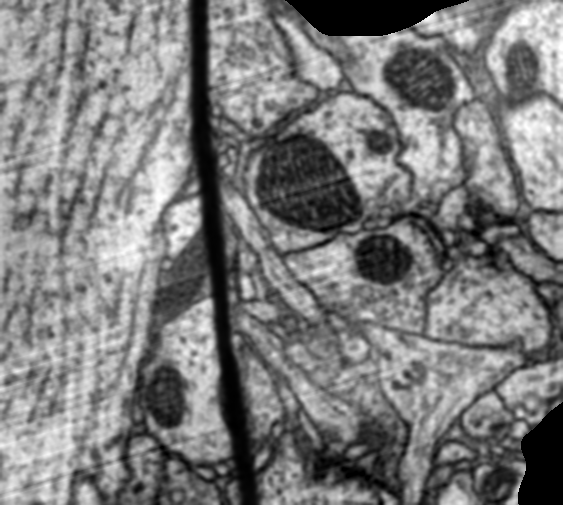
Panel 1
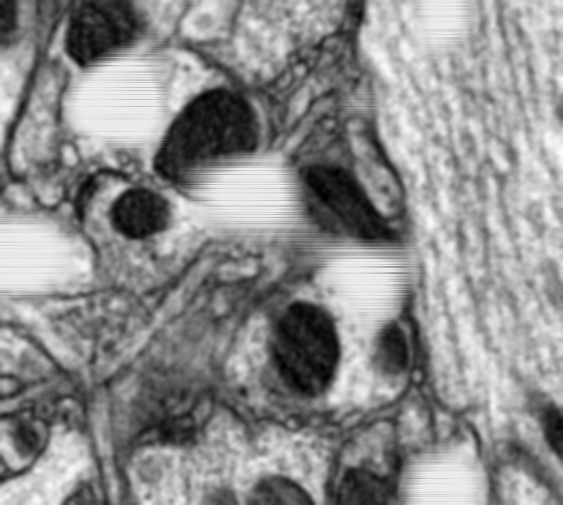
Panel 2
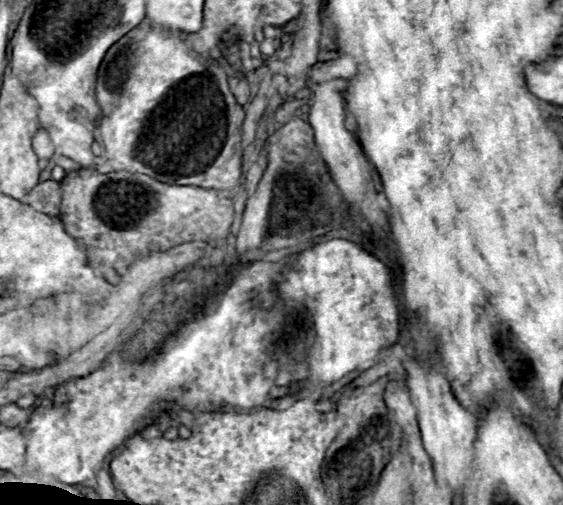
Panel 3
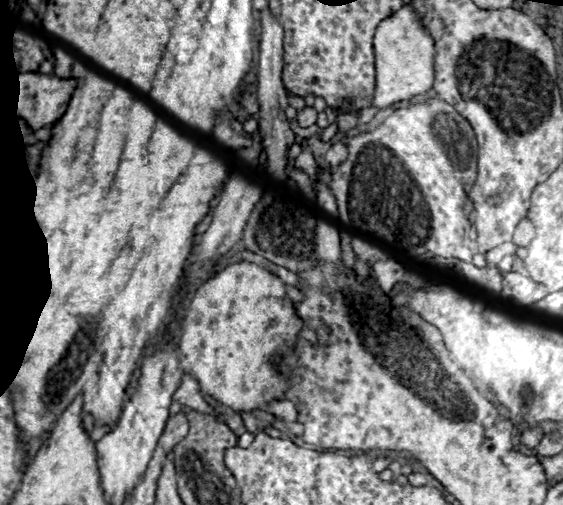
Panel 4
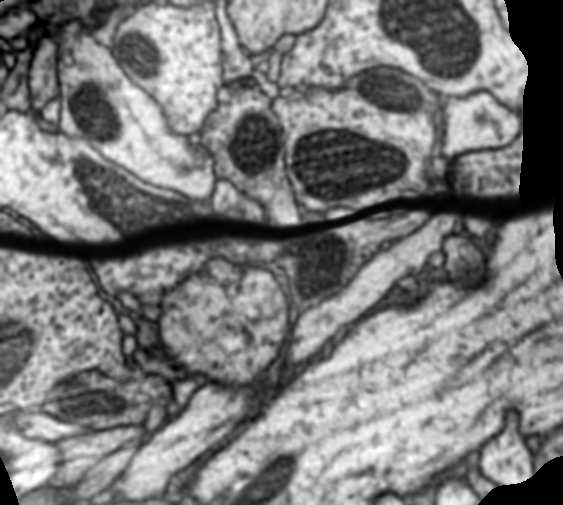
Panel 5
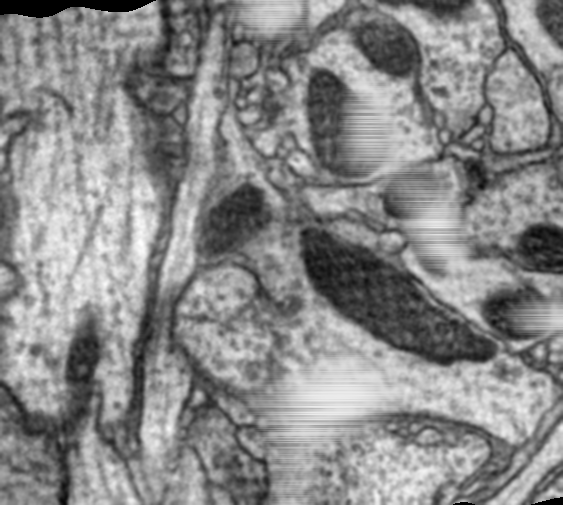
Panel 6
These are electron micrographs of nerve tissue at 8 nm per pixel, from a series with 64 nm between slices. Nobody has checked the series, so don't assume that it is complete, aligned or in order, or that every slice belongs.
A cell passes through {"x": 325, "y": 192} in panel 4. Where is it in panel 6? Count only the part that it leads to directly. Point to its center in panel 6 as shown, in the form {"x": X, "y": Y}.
{"x": 302, "y": 164}

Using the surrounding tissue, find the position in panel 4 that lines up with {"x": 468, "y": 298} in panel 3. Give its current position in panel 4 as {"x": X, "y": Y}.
{"x": 112, "y": 320}

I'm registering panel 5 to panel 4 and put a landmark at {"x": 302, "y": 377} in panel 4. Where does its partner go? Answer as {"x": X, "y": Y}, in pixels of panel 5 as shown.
{"x": 167, "y": 265}

